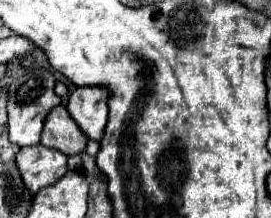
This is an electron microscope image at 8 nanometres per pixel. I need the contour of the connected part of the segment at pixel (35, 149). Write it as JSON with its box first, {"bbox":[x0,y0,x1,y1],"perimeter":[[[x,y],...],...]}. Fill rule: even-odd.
{"bbox":[16,145,68,195],"perimeter":[[[32,145],[20,149],[16,155],[16,167],[26,189],[36,195],[40,189],[56,183],[68,171],[68,157],[62,151],[48,149],[44,145]]]}

